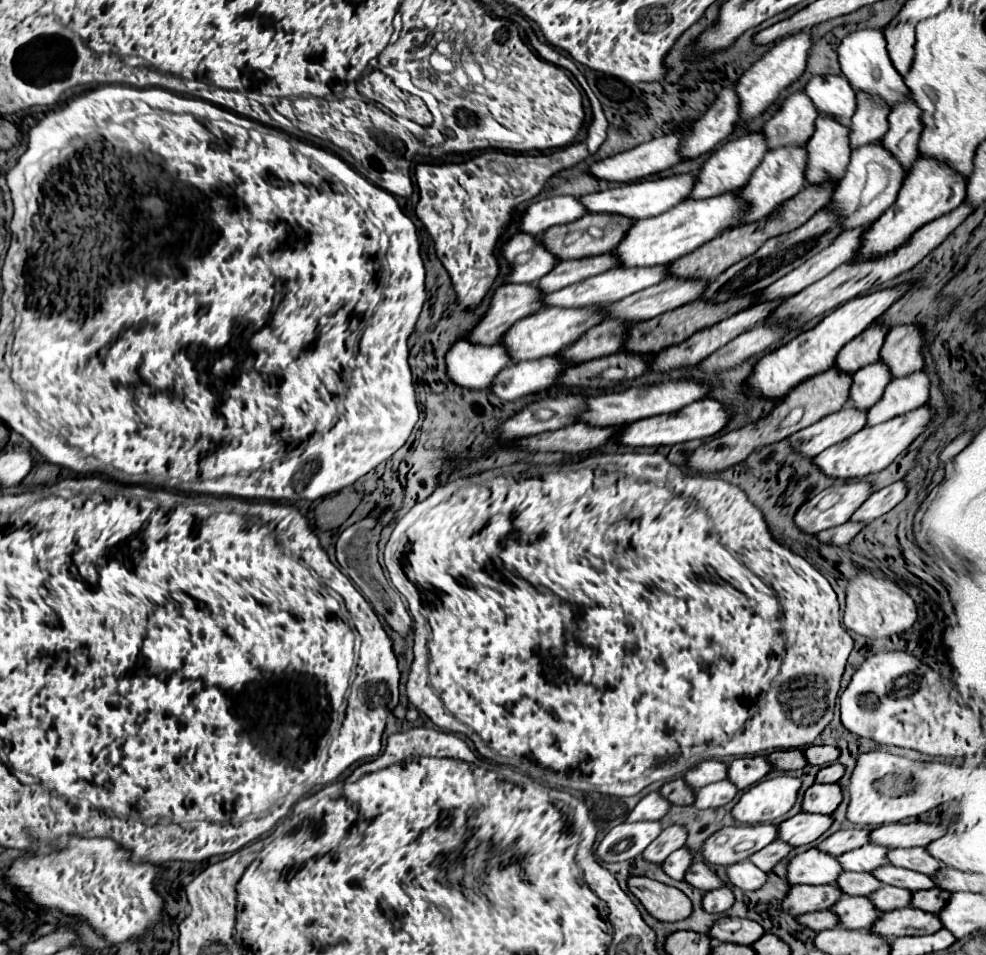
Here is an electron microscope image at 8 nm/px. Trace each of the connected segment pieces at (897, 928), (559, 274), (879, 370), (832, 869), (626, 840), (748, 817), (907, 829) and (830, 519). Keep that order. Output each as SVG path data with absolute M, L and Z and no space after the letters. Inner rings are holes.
M908 906L892 912L884 912L878 922L872 926L870 932L876 932L880 936L924 936L934 934L936 930L942 930L940 918L936 914L928 914L920 908Z
M612 252L594 256L594 258L578 258L578 260L560 262L552 272L548 272L544 278L538 280L538 288L542 292L550 294L550 292L556 292L564 286L570 286L574 282L582 282L590 276L602 274L602 272L616 268L616 266L620 266L620 260Z
M880 360L872 362L872 366L864 366L864 370L858 370L854 374L850 400L854 402L856 408L868 408L882 398L888 382L892 380L894 378L886 362L880 362Z
M812 848L790 862L788 880L790 884L834 884L840 872L842 866L836 856Z
M632 822L614 826L596 846L596 856L604 862L622 862L640 856L648 844L664 830L662 822Z
M780 776L768 778L744 792L738 804L732 808L732 816L742 824L762 824L772 822L764 818L780 818L788 814L796 804L800 804L802 780Z
M898 822L884 824L874 828L870 834L872 844L888 846L888 848L912 848L912 846L928 846L930 842L950 834L950 828L928 822Z
M866 480L838 482L808 500L796 512L794 522L800 530L808 534L816 534L826 528L844 524L850 520L852 510L858 510L872 492L872 482Z

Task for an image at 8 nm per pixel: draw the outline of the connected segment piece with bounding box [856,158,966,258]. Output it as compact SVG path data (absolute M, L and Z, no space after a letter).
M916 158L916 166L912 166L912 174L904 178L896 202L864 234L862 248L858 250L856 256L868 258L896 250L900 244L910 240L910 234L914 230L954 210L960 202L964 202L964 198L966 198L966 182L964 178L960 178L960 174L952 174L952 170L948 170L948 166L940 166L940 162L928 162L928 158Z

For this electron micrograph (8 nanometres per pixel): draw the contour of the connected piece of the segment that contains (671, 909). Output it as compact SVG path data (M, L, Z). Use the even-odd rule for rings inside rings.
M634 876L628 880L630 892L644 904L644 908L662 922L686 920L692 916L692 902L678 888L660 884L652 878Z

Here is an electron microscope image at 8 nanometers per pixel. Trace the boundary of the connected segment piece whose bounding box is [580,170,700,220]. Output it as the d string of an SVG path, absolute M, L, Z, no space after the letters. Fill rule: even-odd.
M692 170L688 174L674 174L674 176L658 178L658 180L630 182L630 184L622 184L618 188L610 188L610 190L602 190L602 192L582 196L580 202L586 206L588 212L614 212L614 214L620 214L620 216L628 216L630 220L652 218L656 214L664 214L666 210L670 210L672 206L676 206L678 202L688 198L698 174L700 174L700 170Z

